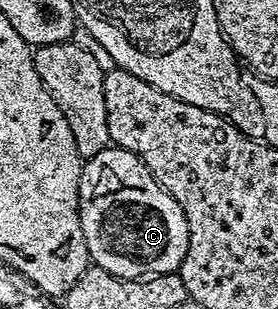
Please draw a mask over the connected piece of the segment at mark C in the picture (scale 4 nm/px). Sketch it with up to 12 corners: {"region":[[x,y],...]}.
{"region":[[132,152],[83,165],[89,261],[179,273],[184,211]]}

